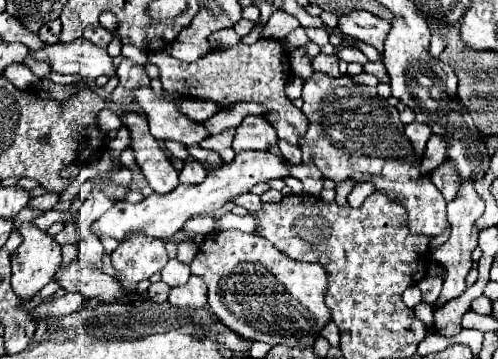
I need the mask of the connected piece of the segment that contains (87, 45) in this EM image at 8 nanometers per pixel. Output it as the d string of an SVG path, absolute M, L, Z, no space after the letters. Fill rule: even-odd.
M74 41L70 45L44 45L42 49L30 49L30 55L38 61L46 61L56 73L78 73L86 79L100 75L116 75L106 49L98 49L92 41Z

